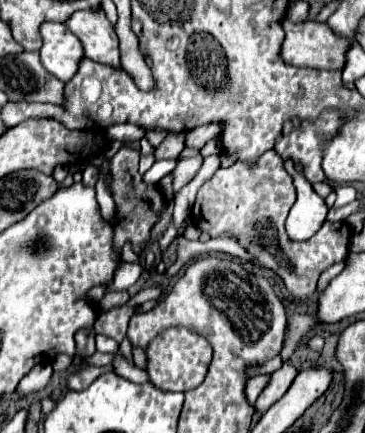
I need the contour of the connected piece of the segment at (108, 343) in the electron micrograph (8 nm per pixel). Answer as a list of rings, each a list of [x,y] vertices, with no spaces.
[[[100,333],[96,335],[96,351],[100,351],[100,353],[112,353],[116,349],[118,349],[118,343],[112,337],[100,335]]]

